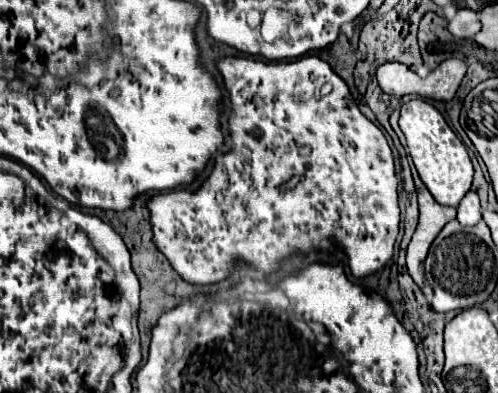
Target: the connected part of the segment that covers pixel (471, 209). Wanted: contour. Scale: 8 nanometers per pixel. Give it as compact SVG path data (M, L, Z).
M469 190L465 198L457 206L457 220L463 226L475 226L481 220L481 206L479 206L479 196Z

